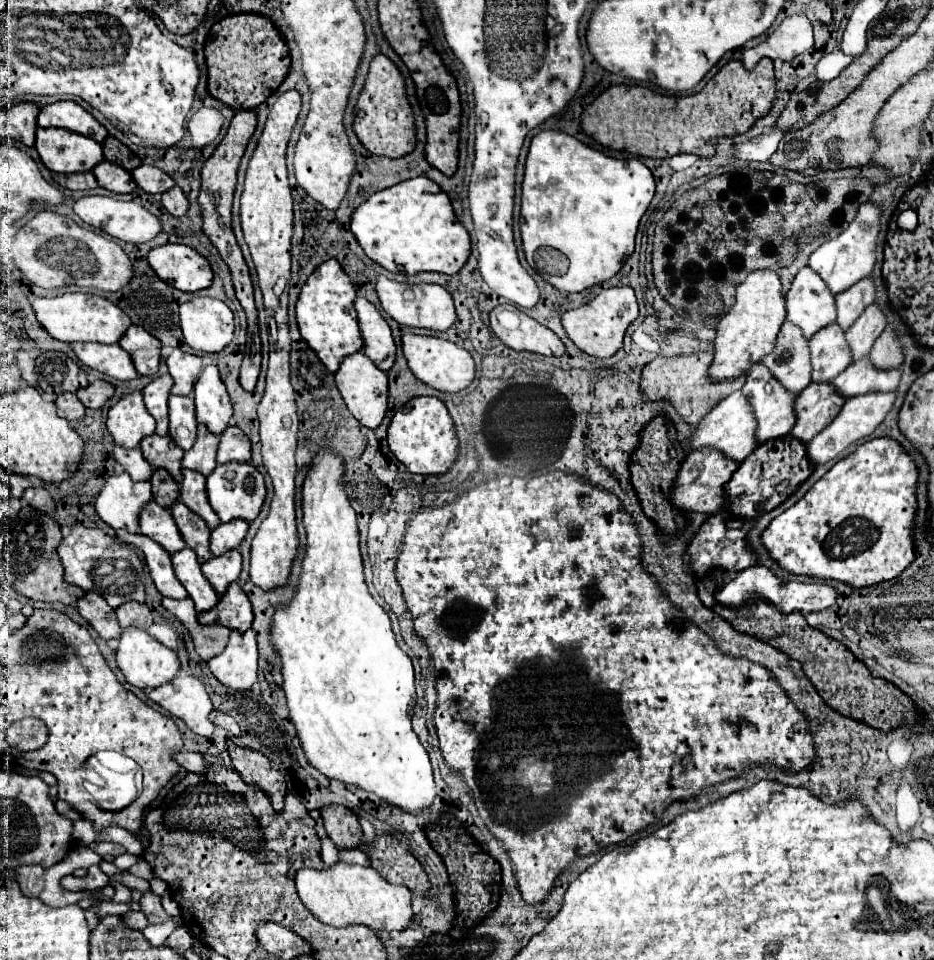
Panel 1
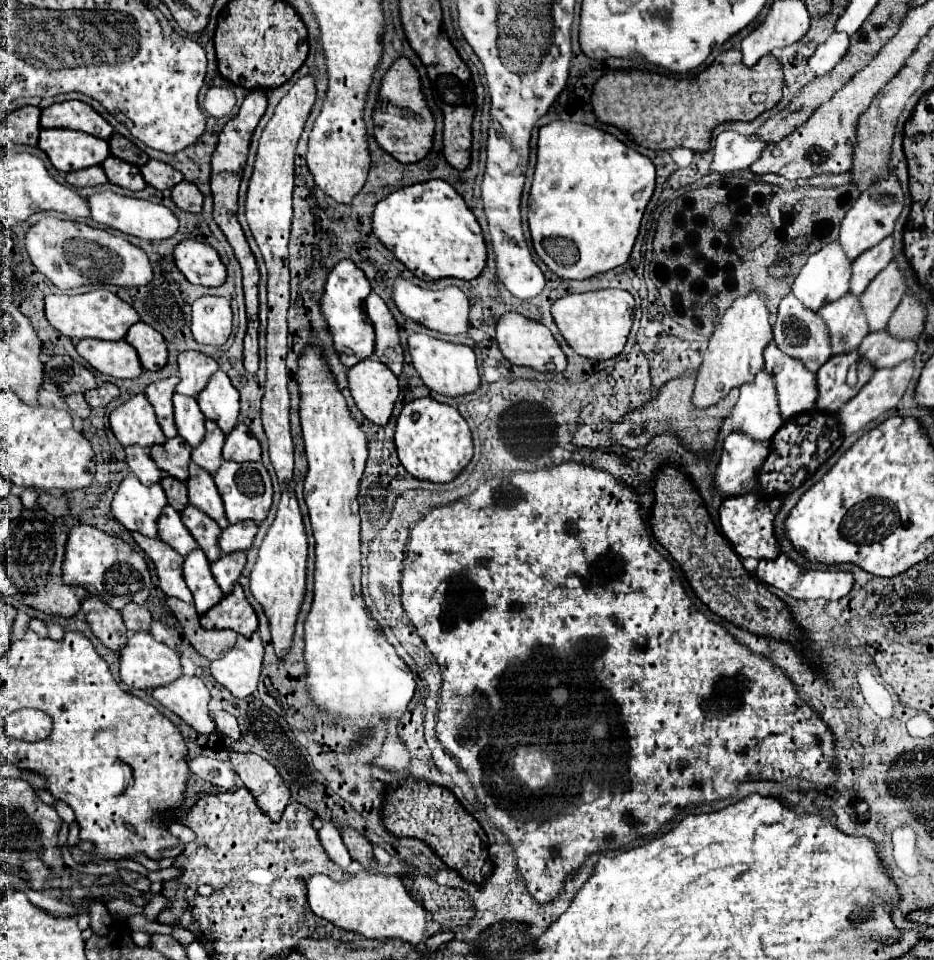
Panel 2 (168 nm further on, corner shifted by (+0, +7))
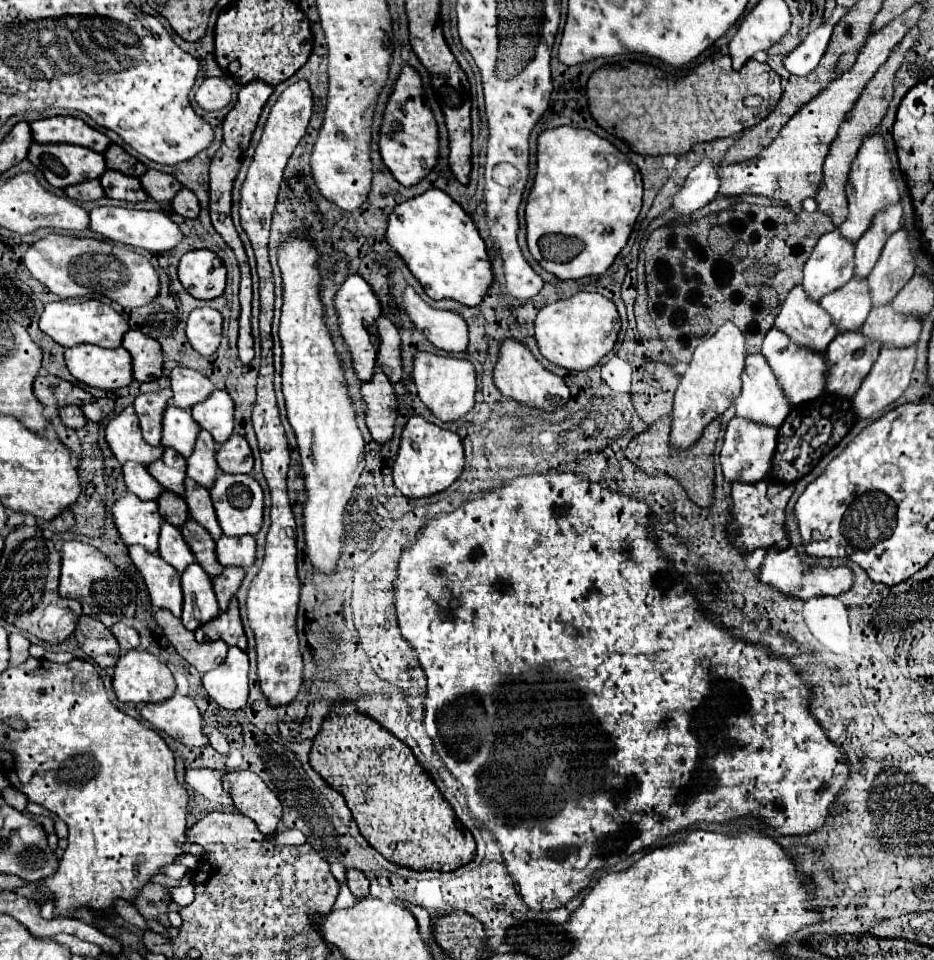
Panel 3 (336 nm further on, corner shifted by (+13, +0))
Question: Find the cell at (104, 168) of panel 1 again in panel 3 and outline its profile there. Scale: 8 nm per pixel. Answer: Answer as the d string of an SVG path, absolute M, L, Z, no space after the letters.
M106 170L100 178L102 188L108 198L126 200L126 202L144 202L148 196L140 186L140 180L134 176L126 176L118 170Z

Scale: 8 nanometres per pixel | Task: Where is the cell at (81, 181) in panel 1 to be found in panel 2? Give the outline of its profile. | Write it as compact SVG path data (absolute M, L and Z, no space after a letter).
M95 165L95 167L87 167L81 171L67 173L67 183L73 187L95 187L95 185L105 185L107 175L105 175L103 167Z

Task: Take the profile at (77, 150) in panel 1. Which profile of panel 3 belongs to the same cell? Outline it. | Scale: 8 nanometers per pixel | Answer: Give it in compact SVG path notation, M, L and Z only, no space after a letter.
M38 144L28 150L28 160L54 188L66 188L86 178L100 178L106 170L104 156L74 144Z

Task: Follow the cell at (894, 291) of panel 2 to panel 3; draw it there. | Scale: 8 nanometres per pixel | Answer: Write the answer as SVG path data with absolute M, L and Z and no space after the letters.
M898 230L886 242L880 260L868 274L868 292L872 306L886 306L914 276L914 260L906 232Z

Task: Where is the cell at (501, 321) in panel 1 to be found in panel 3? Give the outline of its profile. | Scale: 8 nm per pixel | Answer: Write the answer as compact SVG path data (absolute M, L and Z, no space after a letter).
M516 338L500 340L498 362L494 366L494 382L504 396L520 398L518 402L528 404L528 406L538 406L538 408L544 408L544 410L554 410L558 404L564 404L564 402L570 400L570 390L564 384L564 380L558 374L546 370L534 358L534 354L528 350L528 346L522 344L520 340L516 340Z

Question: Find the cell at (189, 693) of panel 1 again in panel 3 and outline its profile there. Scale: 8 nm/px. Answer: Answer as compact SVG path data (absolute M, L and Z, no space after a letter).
M174 692L174 696L164 702L144 704L140 714L158 730L164 730L186 746L204 746L208 742L202 734L202 716L190 696Z

